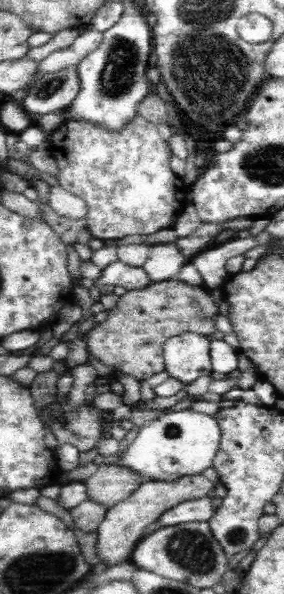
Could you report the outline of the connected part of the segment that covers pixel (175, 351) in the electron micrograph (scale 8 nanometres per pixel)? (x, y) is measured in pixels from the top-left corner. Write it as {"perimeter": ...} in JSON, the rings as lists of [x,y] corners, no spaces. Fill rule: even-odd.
{"perimeter":[[[185,333],[164,342],[163,362],[168,376],[186,386],[200,375],[213,372],[209,339]]]}

